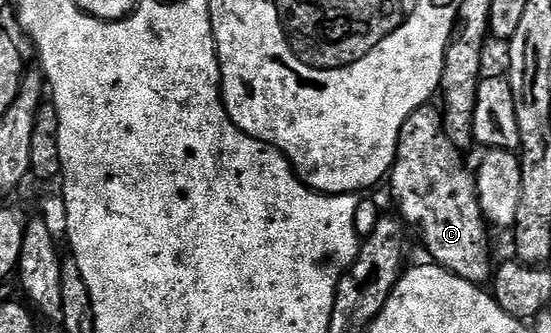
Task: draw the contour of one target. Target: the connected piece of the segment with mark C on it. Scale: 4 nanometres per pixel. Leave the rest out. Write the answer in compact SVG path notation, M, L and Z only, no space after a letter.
M428 105L417 109L401 125L401 133L397 141L397 153L389 172L389 184L391 183L391 195L399 202L398 214L404 224L419 226L419 235L427 246L427 251L436 259L438 266L445 271L451 271L457 277L461 277L470 283L486 284L493 275L493 262L491 263L491 251L487 248L487 231L489 224L483 217L483 210L479 204L479 198L475 192L475 177L469 170L463 171L463 159L460 148L449 141L449 137L443 128L443 117L440 108Z

